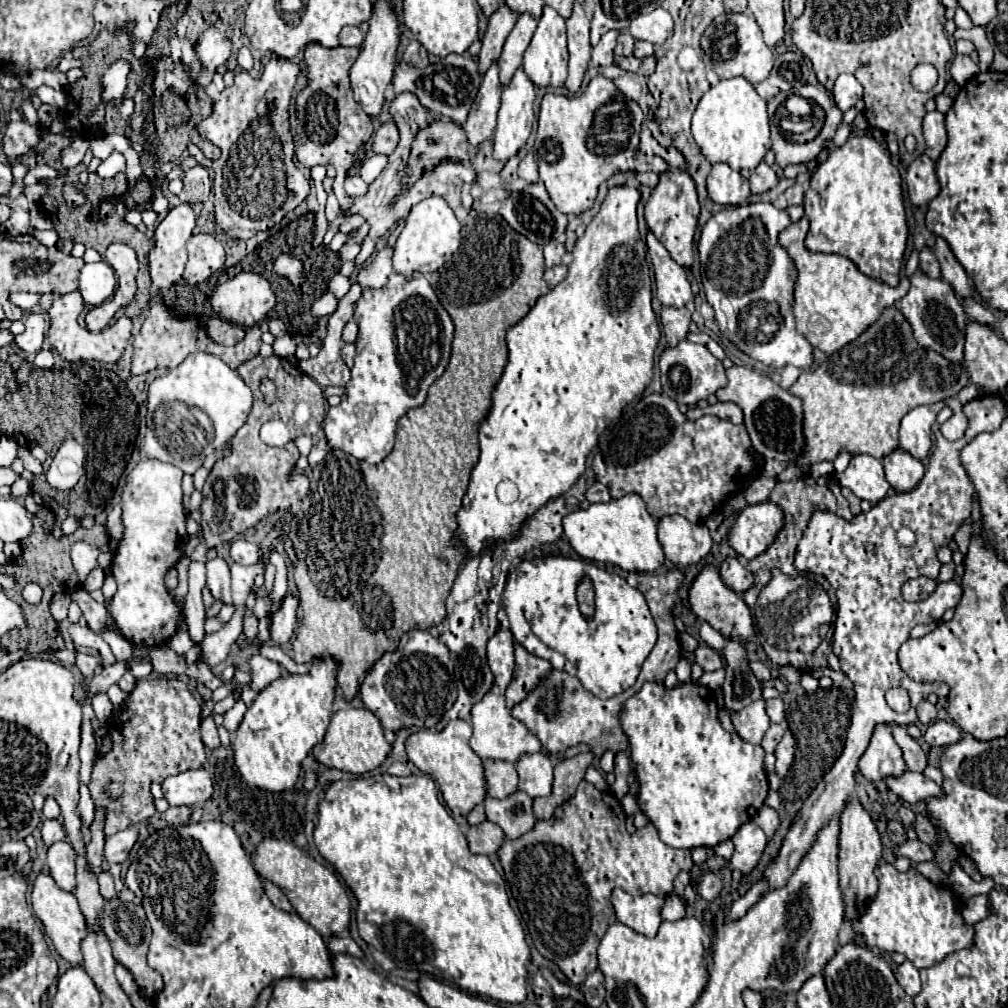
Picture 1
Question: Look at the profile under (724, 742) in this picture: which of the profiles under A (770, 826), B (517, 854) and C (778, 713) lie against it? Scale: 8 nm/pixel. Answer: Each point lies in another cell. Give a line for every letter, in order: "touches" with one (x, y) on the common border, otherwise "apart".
A: touches (758, 812)
B: touches (664, 842)
C: apart

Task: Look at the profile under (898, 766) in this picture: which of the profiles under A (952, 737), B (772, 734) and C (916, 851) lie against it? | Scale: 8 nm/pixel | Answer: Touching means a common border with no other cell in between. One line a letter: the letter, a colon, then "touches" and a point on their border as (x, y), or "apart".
A: apart
B: apart
C: apart

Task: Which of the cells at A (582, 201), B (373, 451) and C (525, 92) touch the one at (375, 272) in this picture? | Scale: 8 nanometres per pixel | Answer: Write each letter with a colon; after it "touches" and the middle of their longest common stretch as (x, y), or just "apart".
A: apart
B: touches (381, 287)
C: apart

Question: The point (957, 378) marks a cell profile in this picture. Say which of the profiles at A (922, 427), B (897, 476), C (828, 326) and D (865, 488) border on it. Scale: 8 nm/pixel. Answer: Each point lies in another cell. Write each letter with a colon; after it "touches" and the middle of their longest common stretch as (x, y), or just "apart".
A: touches (909, 411)
B: touches (889, 453)
C: touches (863, 331)
D: touches (869, 454)

